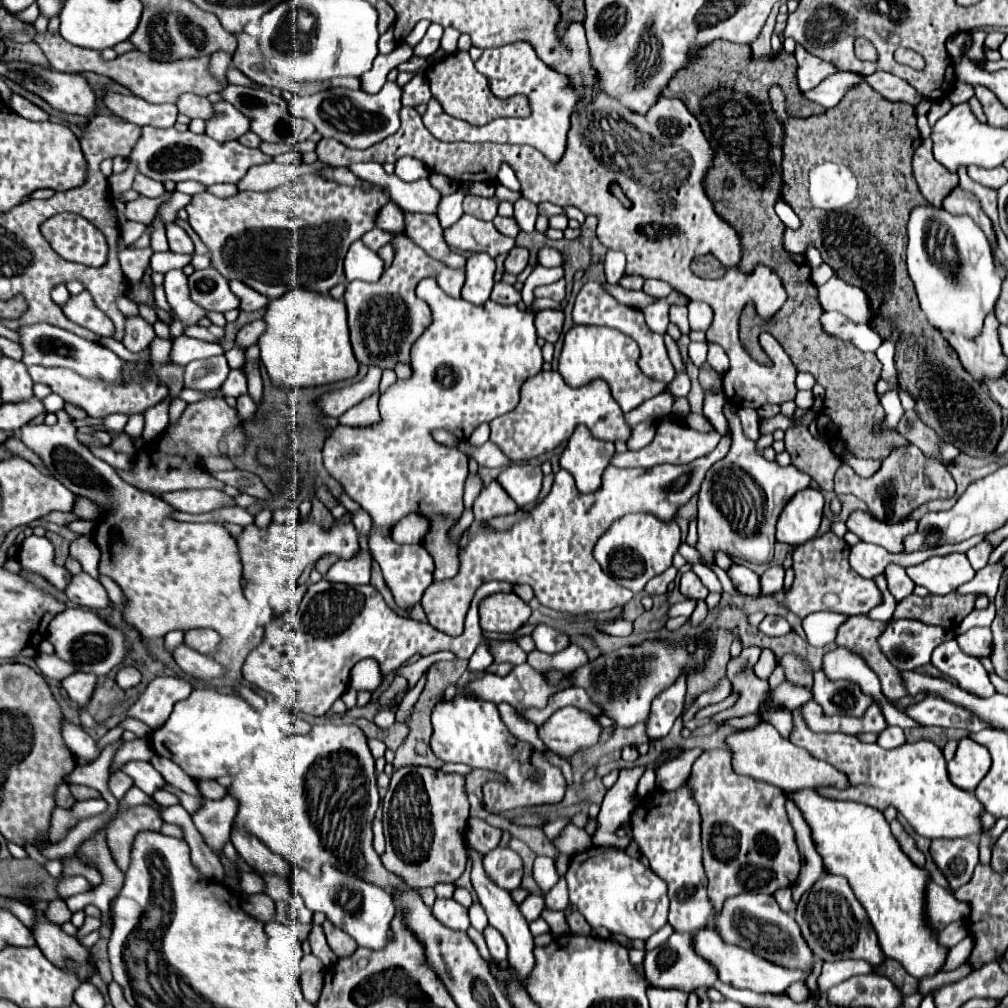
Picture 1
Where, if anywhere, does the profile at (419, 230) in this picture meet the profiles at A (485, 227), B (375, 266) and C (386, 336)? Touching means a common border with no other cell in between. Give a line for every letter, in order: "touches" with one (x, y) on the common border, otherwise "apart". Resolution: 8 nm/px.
A: touches (448, 243)
B: apart
C: touches (428, 254)

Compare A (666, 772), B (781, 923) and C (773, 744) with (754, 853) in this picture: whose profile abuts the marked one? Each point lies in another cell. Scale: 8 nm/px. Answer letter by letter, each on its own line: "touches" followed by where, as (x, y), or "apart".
A: touches (692, 764)
B: touches (741, 894)
C: touches (751, 776)

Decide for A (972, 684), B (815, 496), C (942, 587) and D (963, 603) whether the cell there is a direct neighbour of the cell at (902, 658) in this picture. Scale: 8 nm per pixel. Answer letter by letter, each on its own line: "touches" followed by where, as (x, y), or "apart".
A: touches (937, 646)
B: apart
C: apart
D: touches (924, 622)

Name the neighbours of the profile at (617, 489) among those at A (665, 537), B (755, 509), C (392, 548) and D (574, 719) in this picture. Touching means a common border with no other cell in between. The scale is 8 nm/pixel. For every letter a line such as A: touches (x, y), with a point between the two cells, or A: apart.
A: touches (606, 530)
B: touches (716, 461)
C: touches (445, 578)
D: apart

